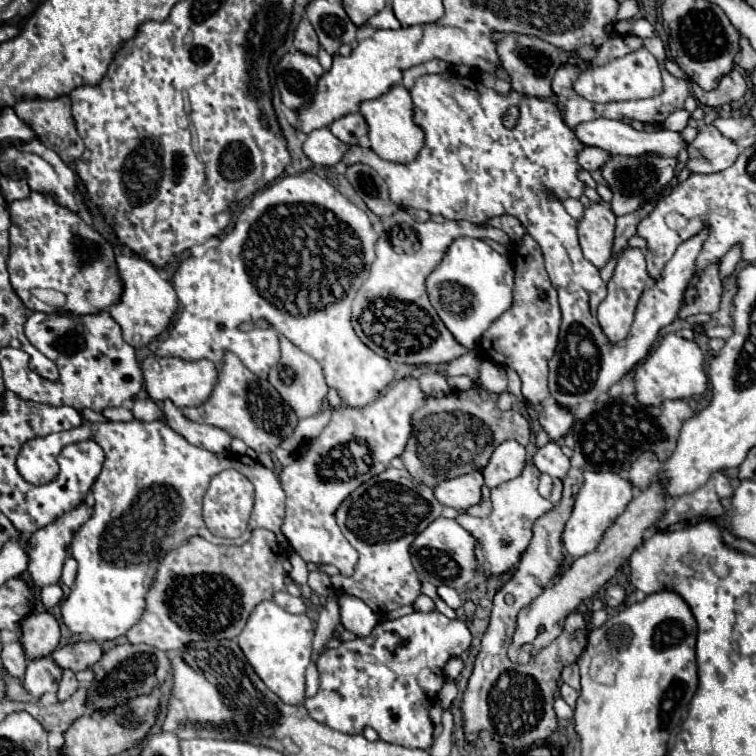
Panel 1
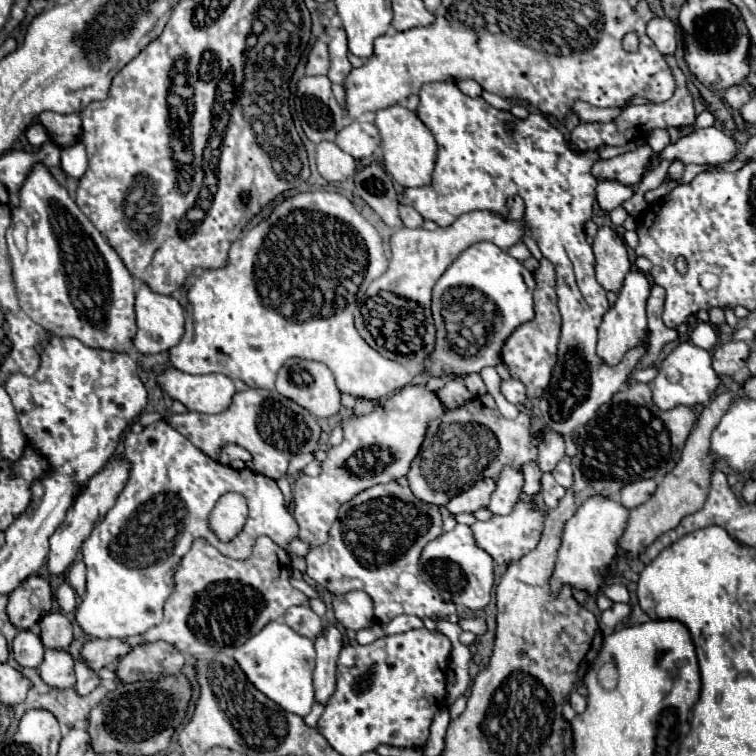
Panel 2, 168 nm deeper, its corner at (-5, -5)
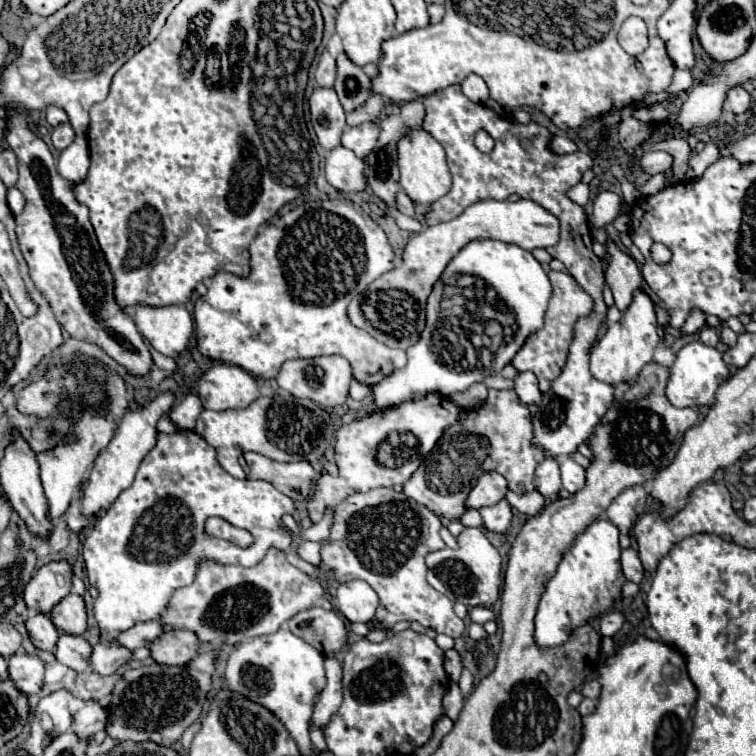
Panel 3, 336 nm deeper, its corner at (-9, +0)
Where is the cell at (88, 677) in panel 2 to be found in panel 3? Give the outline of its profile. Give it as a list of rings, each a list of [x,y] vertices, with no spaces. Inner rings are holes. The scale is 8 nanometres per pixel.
[[[115,643],[95,645],[89,663],[91,663],[93,671],[99,675],[113,675],[125,665],[125,661],[129,659],[129,653],[131,653],[129,649],[117,647]]]

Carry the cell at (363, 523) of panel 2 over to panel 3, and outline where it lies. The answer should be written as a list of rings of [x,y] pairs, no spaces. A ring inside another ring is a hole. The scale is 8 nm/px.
[[[377,487],[367,493],[353,493],[335,509],[335,519],[331,525],[329,543],[321,545],[321,559],[323,565],[333,571],[333,579],[337,583],[345,583],[349,579],[363,579],[367,581],[379,595],[377,607],[377,623],[379,627],[391,627],[397,621],[419,621],[423,627],[433,627],[437,633],[451,635],[459,639],[463,635],[465,623],[463,619],[453,613],[453,601],[435,591],[425,579],[425,555],[433,549],[445,547],[445,541],[439,535],[441,521],[435,513],[431,513],[425,505],[411,501],[403,491],[397,493],[391,487]]]

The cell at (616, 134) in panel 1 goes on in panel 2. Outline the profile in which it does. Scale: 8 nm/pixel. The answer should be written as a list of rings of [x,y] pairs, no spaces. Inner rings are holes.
[[[719,128],[695,130],[691,136],[679,138],[677,144],[669,144],[663,152],[663,160],[681,160],[685,164],[723,164],[733,162],[741,150],[741,144]]]

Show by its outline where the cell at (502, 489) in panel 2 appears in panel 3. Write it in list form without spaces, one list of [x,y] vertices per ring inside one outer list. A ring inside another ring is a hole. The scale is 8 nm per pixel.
[[[507,499],[495,503],[493,507],[483,507],[479,509],[481,515],[483,515],[483,523],[489,531],[495,531],[495,533],[505,533],[509,529],[509,523],[513,519],[513,511],[511,511],[511,505]]]

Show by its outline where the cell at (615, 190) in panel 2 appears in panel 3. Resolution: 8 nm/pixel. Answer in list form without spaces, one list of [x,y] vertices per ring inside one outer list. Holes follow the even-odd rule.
[[[577,183],[575,187],[571,187],[571,189],[567,191],[567,195],[569,195],[575,203],[579,203],[581,207],[585,207],[585,205],[587,205],[587,199],[589,199],[589,185],[587,185],[587,183]]]

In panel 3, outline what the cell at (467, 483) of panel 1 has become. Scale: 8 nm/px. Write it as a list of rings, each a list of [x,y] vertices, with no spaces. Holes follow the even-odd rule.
[[[487,471],[479,477],[477,485],[467,495],[467,507],[481,509],[487,505],[495,505],[507,493],[507,481],[503,475],[495,471]]]

